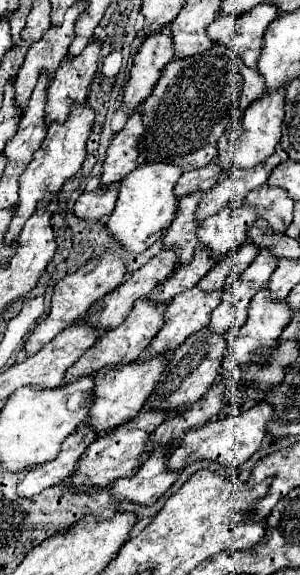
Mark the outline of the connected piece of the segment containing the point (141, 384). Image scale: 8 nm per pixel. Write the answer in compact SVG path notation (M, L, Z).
M167 350L165 354L157 354L153 358L141 356L133 362L133 366L117 364L117 366L101 368L95 374L95 390L93 390L95 400L93 400L93 406L89 410L87 424L95 426L97 434L105 434L107 430L119 426L119 422L127 422L127 418L133 418L143 408L145 400L149 398L149 394L157 386L161 374L163 374L163 368L171 360L171 356L173 356L173 350Z

